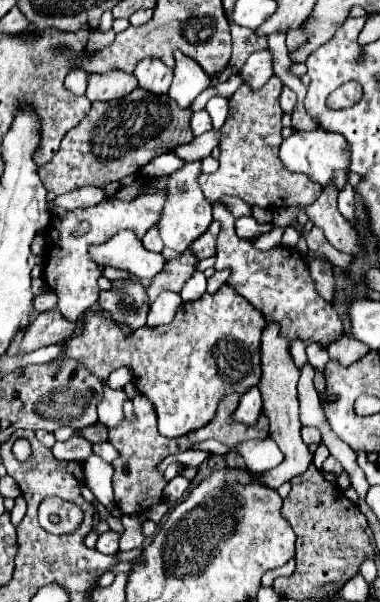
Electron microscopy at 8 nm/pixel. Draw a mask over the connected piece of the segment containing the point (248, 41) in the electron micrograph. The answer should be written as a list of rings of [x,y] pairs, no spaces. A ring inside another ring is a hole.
[[[230,18],[229,23],[231,24],[230,32],[232,42],[234,42],[234,52],[232,52],[228,66],[211,77],[213,85],[228,80],[232,74],[241,69],[252,52],[256,52],[256,50],[264,50],[264,48],[268,46],[266,36],[258,36],[254,30],[250,30],[250,28],[242,28],[242,26],[238,26],[238,24],[234,24]]]

